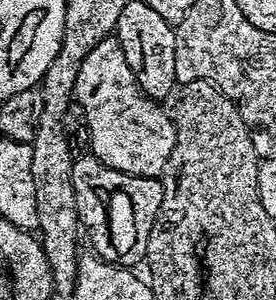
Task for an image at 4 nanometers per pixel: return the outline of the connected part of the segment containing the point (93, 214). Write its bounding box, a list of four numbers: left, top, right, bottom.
[72,153,162,268]

